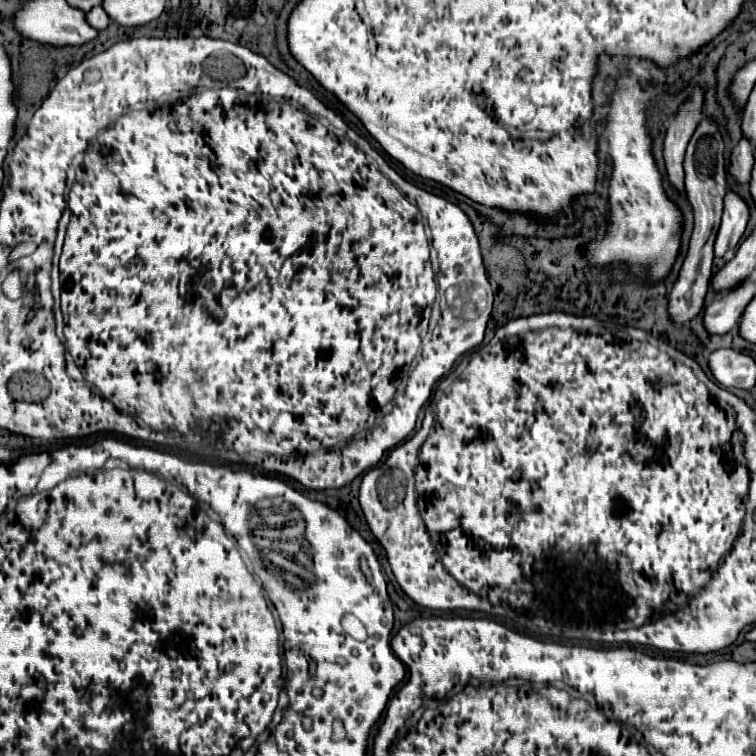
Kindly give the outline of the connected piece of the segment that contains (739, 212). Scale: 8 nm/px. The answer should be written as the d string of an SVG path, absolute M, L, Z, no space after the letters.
M728 191L726 197L724 197L722 225L718 229L716 245L714 245L714 255L716 257L724 257L728 249L736 249L738 241L742 239L742 235L746 231L748 217L750 217L748 205L738 195Z

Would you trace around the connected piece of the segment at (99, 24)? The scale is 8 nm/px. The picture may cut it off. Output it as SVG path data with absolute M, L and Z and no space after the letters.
M92 7L88 13L86 13L86 21L94 27L94 29L98 29L98 31L102 31L102 29L106 29L108 27L108 15L104 13L104 9L102 7Z

